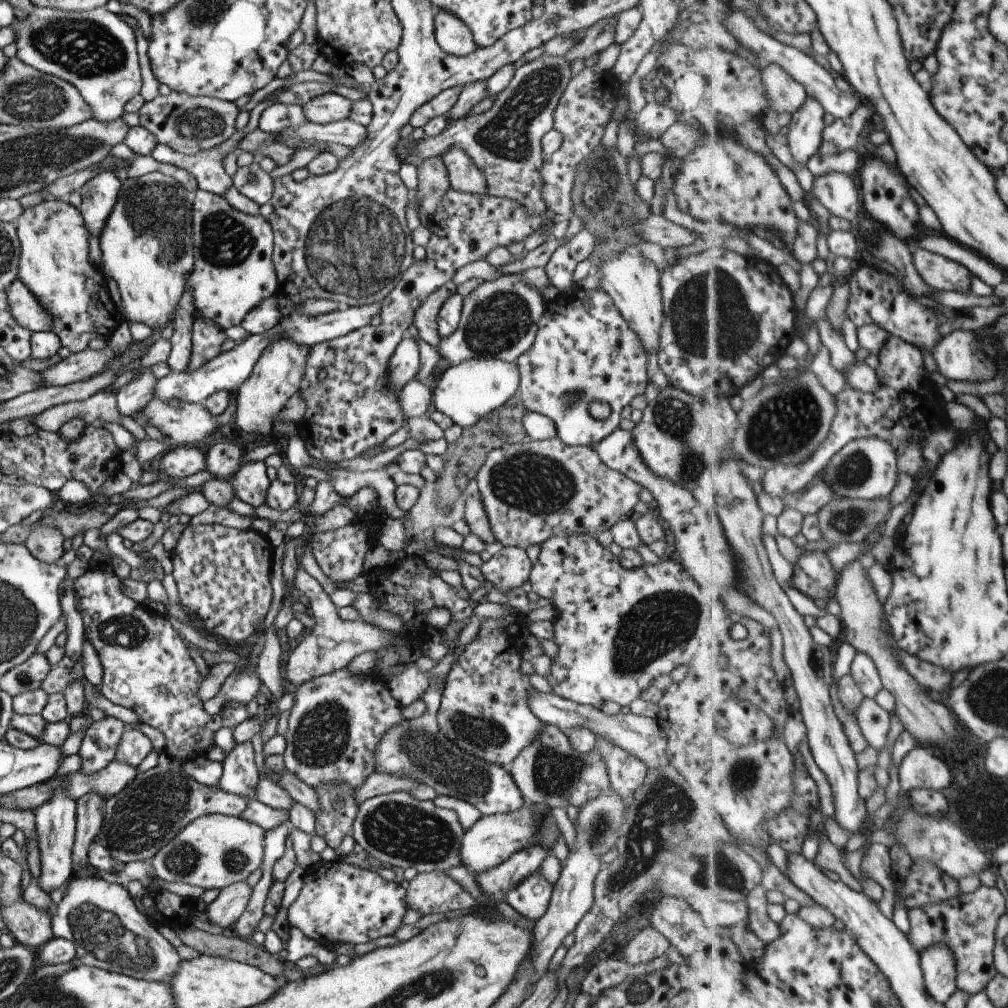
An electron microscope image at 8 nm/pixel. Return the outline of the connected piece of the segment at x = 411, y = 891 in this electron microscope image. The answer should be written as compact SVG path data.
M443 871L418 873L406 889L408 909L412 908L422 916L446 914L452 910L465 913L477 903L460 883Z

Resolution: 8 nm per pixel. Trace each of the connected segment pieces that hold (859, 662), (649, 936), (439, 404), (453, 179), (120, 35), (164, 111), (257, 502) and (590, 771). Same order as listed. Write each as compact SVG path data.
M859 652L851 666L851 673L854 674L856 682L864 690L867 698L876 699L885 689L882 674L880 674L879 665L876 664L875 657L864 652Z
M654 926L640 930L624 948L624 959L628 964L642 964L666 955L670 944Z
M480 357L450 365L433 392L436 411L452 418L453 424L458 424L460 428L470 428L517 395L520 380L517 363L506 362L499 357Z
M452 146L440 158L448 169L448 178L454 190L478 196L486 195L488 184L484 174L474 166L474 161L462 148Z
M34 6L26 22L12 22L16 30L16 58L44 74L74 84L92 108L94 120L112 122L124 114L128 100L140 93L141 68L134 30L106 7L91 11L64 11Z
M171 91L168 96L158 95L146 101L138 111L141 127L156 136L158 144L166 144L184 155L220 146L236 132L236 116L240 109L234 102L212 97L191 97L189 94Z
M264 461L244 463L230 482L235 496L250 504L252 508L258 508L266 502L267 490L271 484L266 468Z
M549 724L542 728L540 736L532 744L514 758L509 773L528 803L550 810L568 806L580 808L588 800L596 800L602 792L613 789L598 748L580 755L572 750L567 732Z

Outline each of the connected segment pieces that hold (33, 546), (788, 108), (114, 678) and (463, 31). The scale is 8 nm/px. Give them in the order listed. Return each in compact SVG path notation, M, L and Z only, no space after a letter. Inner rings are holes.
M40 525L30 533L25 545L40 562L52 564L65 553L64 540L58 528Z
M778 64L764 65L764 84L768 88L770 108L778 114L795 114L810 98L808 88Z
M102 567L89 568L74 580L85 637L96 650L103 668L99 690L115 705L134 710L140 722L158 728L166 738L164 751L170 757L183 762L204 755L214 746L214 734L219 728L233 729L248 718L246 705L230 701L220 714L206 713L198 696L204 678L181 634L164 615L150 612L126 596L120 588L122 581L112 569Z
M437 11L433 23L436 42L446 54L462 57L477 49L470 28L452 12Z

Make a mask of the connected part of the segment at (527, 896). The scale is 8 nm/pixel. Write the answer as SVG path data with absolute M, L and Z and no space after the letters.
M536 871L526 880L522 880L516 888L512 888L512 892L506 892L504 898L520 917L537 921L546 912L552 891L553 886Z

